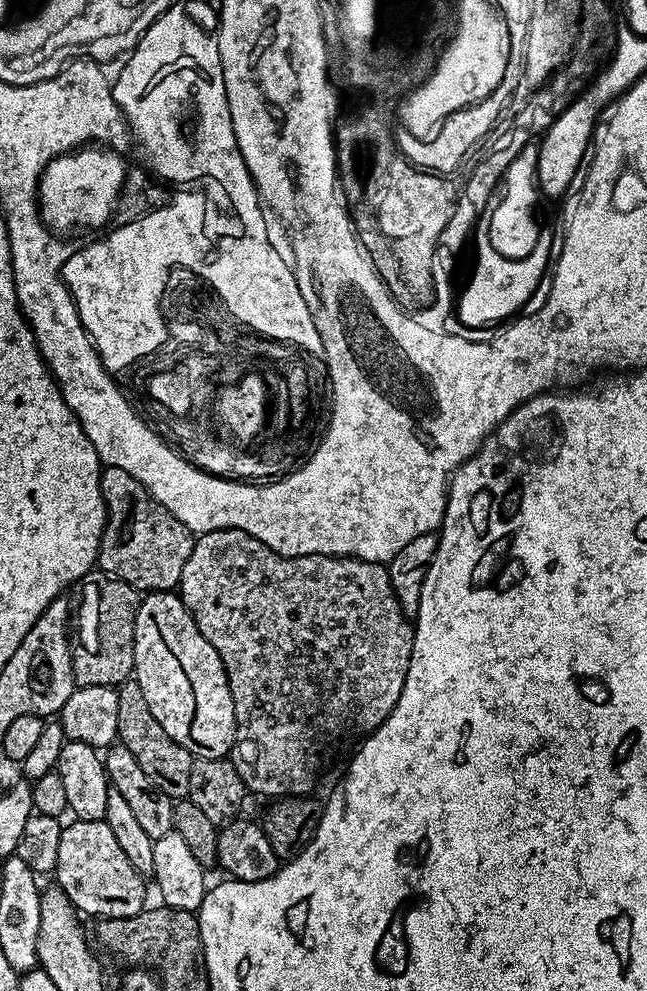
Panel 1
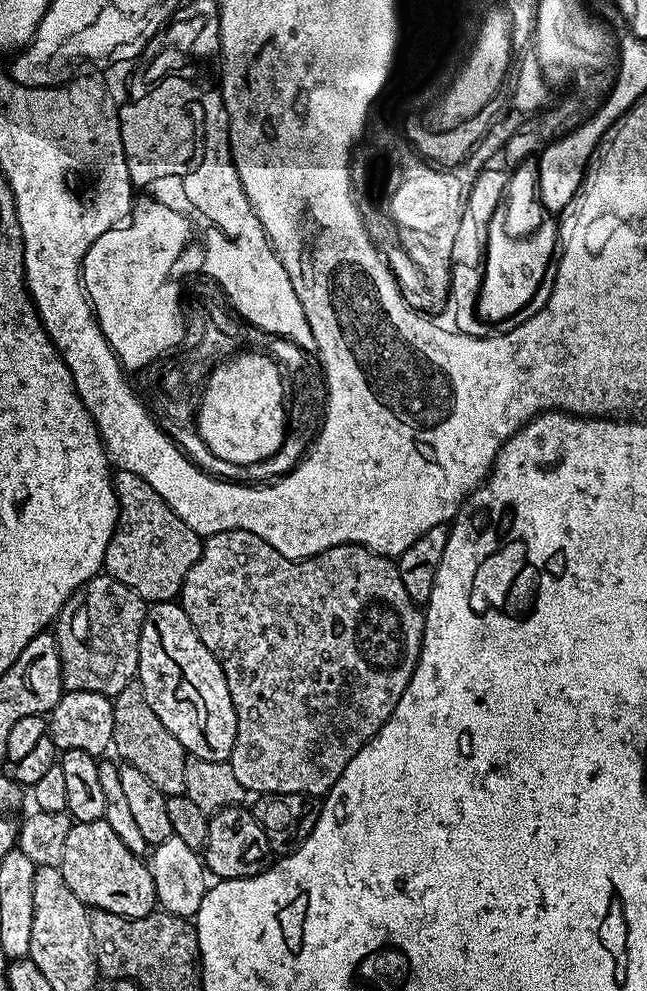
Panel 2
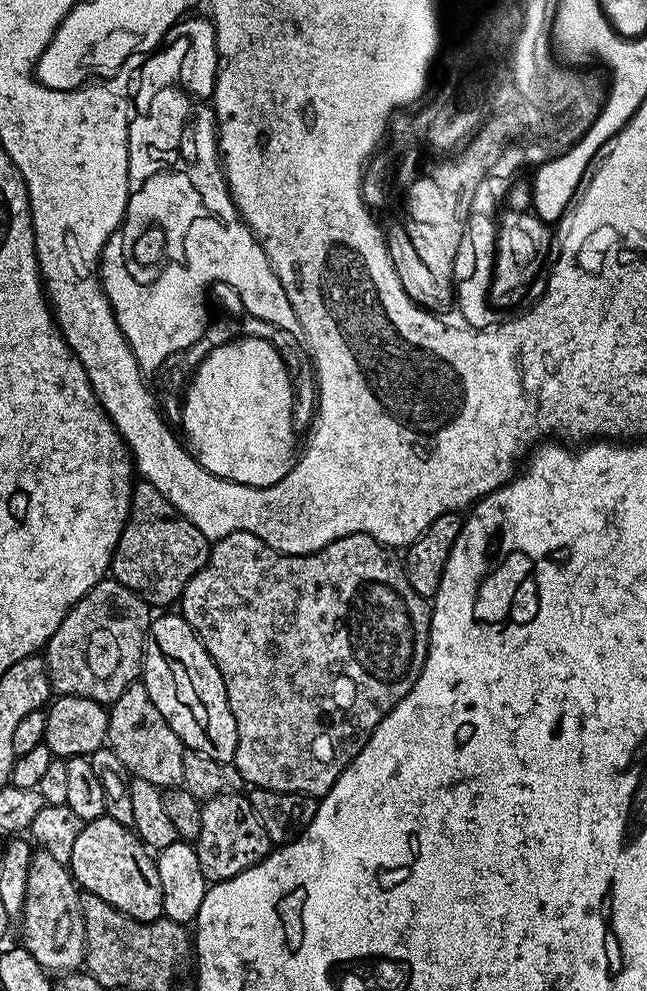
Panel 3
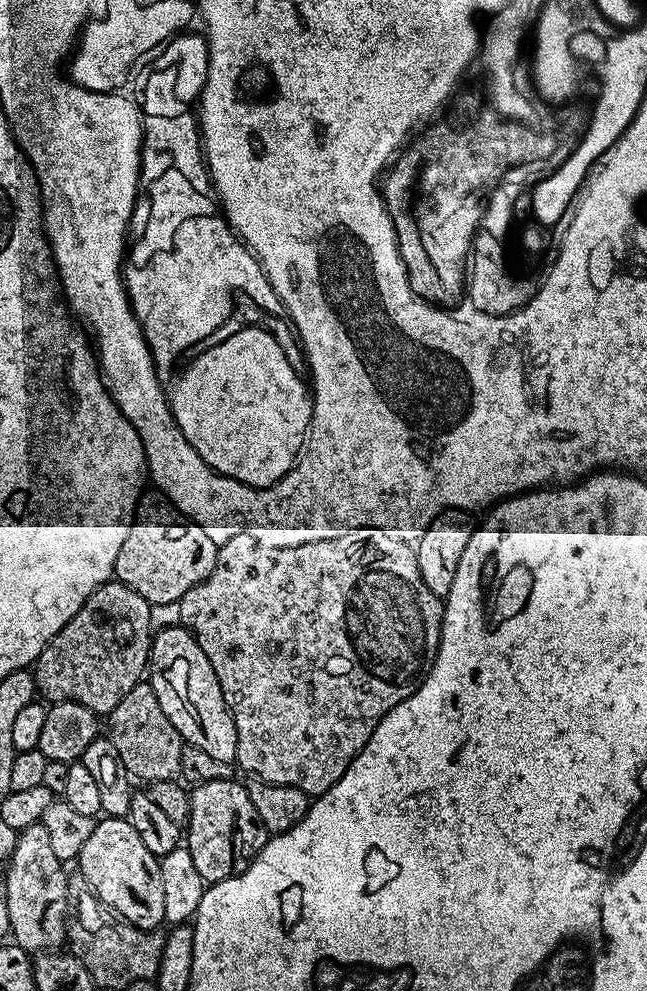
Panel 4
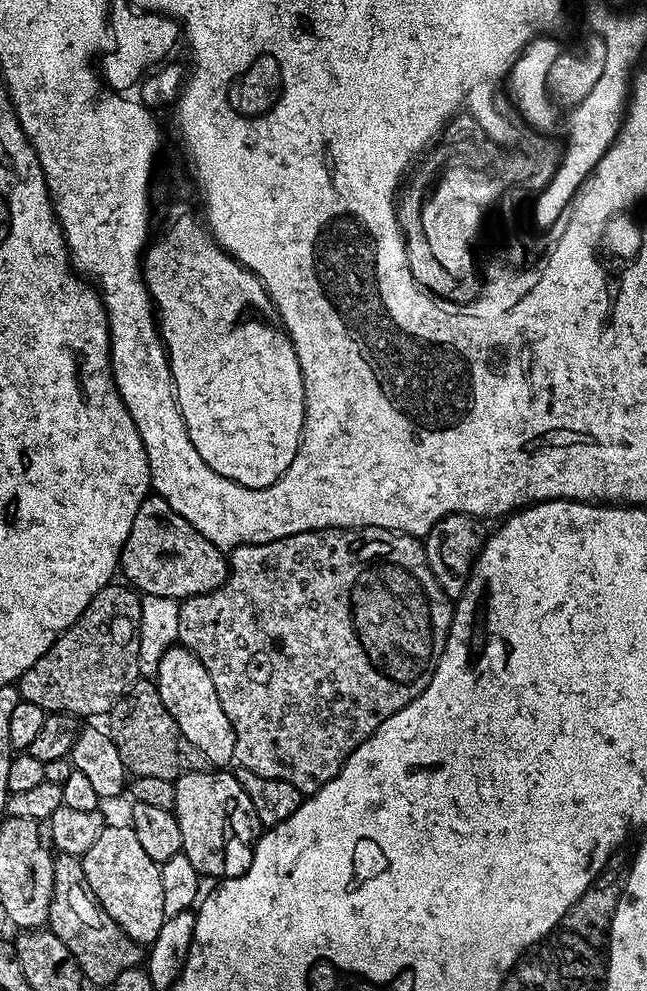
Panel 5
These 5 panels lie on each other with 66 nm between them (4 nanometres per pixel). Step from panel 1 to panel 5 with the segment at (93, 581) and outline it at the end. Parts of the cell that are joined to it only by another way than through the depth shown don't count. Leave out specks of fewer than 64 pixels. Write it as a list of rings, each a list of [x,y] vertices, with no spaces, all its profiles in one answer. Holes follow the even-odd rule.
[[[127,583],[108,584],[90,606],[20,676],[20,699],[42,706],[44,713],[65,712],[77,718],[100,716],[112,711],[124,693],[141,679],[141,597]]]

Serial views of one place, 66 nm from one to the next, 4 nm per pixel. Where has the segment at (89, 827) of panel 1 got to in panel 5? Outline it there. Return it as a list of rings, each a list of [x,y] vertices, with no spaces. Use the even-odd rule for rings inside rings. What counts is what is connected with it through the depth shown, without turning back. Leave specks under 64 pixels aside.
[[[120,824],[106,826],[98,834],[94,846],[86,850],[82,857],[84,880],[88,889],[96,897],[101,912],[109,921],[118,926],[131,940],[141,946],[150,946],[162,930],[165,914],[162,910],[162,878],[160,865],[146,854],[145,848],[138,842],[138,834],[130,826]]]

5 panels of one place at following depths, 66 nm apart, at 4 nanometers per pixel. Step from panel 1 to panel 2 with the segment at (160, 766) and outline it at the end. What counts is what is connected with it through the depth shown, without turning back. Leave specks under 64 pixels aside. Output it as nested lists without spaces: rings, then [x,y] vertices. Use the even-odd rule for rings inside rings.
[[[133,682],[126,686],[112,700],[114,706],[114,734],[112,735],[112,748],[121,757],[123,763],[134,766],[141,774],[146,774],[158,790],[162,790],[165,796],[182,795],[186,760],[188,753],[185,752],[182,742],[162,726],[162,718],[150,710],[150,702],[146,702],[146,694],[139,682]]]

